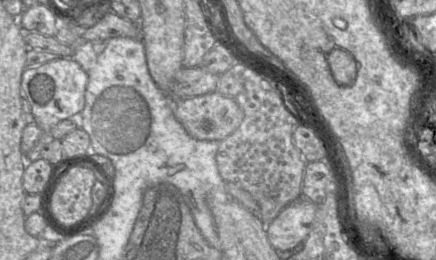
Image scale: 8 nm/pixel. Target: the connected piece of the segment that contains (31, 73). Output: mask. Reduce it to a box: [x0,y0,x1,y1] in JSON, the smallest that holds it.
[21,57,88,163]

